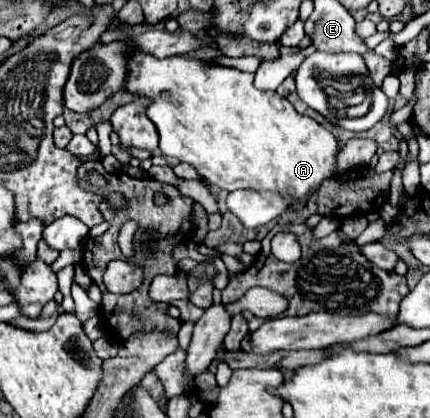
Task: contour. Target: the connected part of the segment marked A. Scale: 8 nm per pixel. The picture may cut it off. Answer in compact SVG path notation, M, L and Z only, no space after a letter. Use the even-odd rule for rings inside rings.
M132 52L128 64L128 80L124 86L130 92L152 98L152 104L148 106L148 118L158 128L162 154L174 164L186 162L194 166L206 184L226 192L240 188L256 192L280 192L282 196L290 196L294 202L314 196L322 182L336 174L336 156L340 150L336 136L316 120L298 114L294 106L276 92L256 90L252 80L254 74L216 66L206 60L180 56L156 60L150 54ZM154 86L166 86L172 94L172 100L154 100Z

